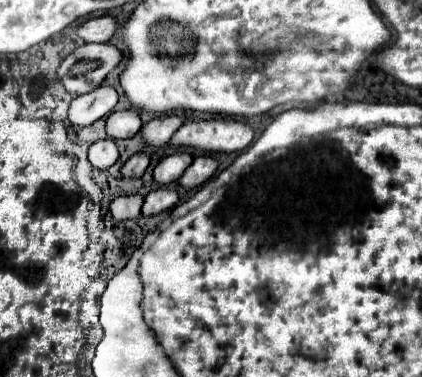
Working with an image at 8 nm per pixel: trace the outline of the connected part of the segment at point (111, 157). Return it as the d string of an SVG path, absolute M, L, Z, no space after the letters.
M106 138L106 140L98 140L90 146L88 150L88 160L94 168L98 170L108 170L116 160L118 160L118 148L114 144L114 140Z

